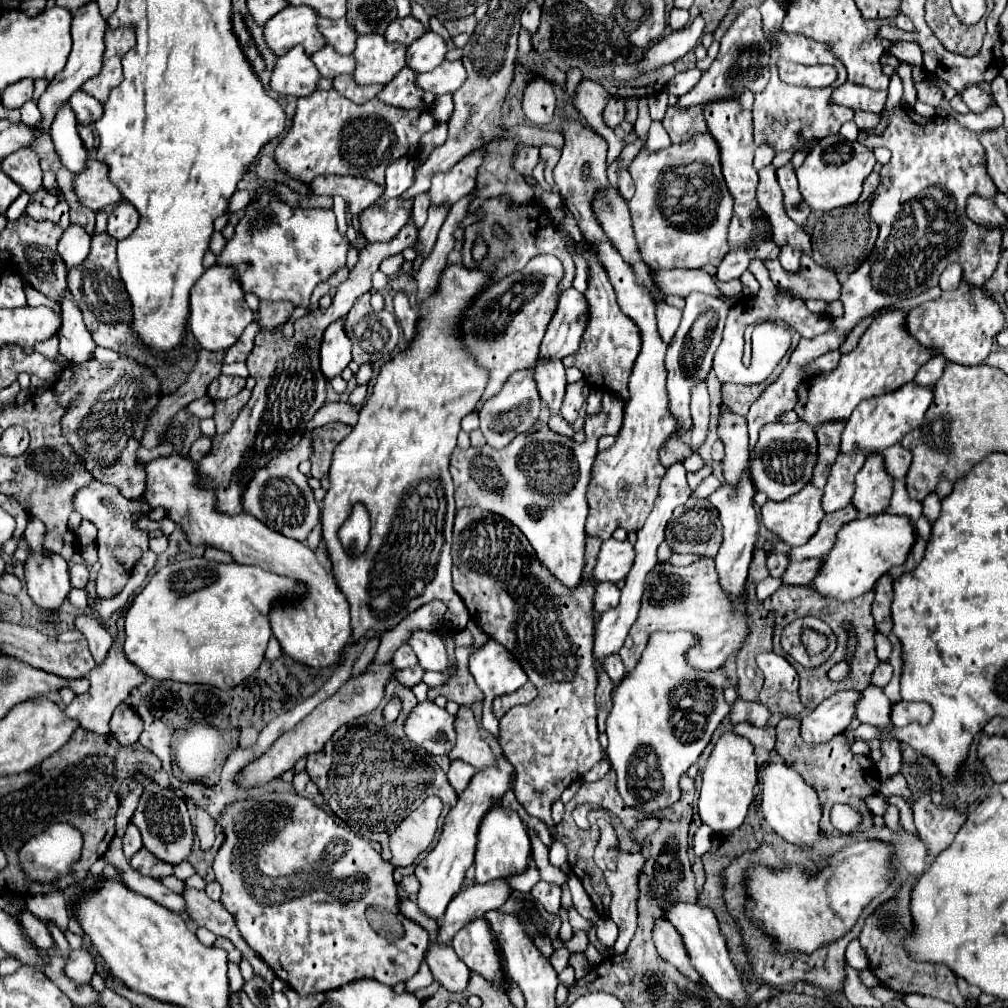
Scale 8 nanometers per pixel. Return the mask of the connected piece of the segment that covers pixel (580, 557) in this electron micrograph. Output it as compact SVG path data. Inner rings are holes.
M603 391L601 411L595 415L587 415L587 419L585 419L587 439L581 445L569 437L553 433L549 427L539 427L539 429L521 433L503 449L493 449L491 445L469 447L469 449L455 447L455 451L451 455L451 475L453 475L453 483L455 483L457 507L479 505L479 507L485 507L485 511L493 511L493 513L507 517L529 539L541 565L551 575L555 575L563 587L575 589L581 583L581 573L585 567L585 539L587 539L585 519L589 513L585 493L587 493L587 485L591 479L593 459L597 455L597 439L599 439L599 435L617 435L617 431L621 427L623 405L625 405L625 401L619 393Z

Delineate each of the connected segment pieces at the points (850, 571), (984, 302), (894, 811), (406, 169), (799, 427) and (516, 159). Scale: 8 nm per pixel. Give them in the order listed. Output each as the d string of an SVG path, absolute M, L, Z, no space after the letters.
M879 513L857 517L839 531L835 547L829 551L819 575L813 579L813 587L825 597L853 601L855 597L873 589L877 579L883 577L891 567L905 563L911 547L915 545L915 533L915 525L903 515Z
M961 281L955 291L943 291L939 299L913 307L907 315L907 329L923 345L939 349L953 363L981 365L991 351L993 335L1003 329L1003 321L999 303L985 289L969 287L967 281Z
M889 807L889 809L887 809L887 813L885 813L885 823L887 823L887 827L889 827L891 831L903 833L903 827L901 827L901 823L899 823L899 809L897 809L897 807Z
M401 157L385 167L385 193L381 199L375 201L375 205L383 205L389 199L399 197L407 187L413 183L413 169L415 169L415 159L413 157Z
M803 421L797 423L769 423L759 431L759 443L755 447L755 455L751 461L751 477L755 479L755 487L763 493L767 493L769 499L773 501L783 501L795 493L799 493L805 485L811 483L813 479L813 469L817 465L817 437L815 437L815 427Z
M517 145L515 155L513 155L513 169L517 169L519 175L531 175L531 171L537 163L539 163L539 149L537 147Z

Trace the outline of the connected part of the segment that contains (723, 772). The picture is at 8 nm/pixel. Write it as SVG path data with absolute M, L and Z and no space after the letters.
M733 731L723 733L707 759L707 767L703 769L703 783L699 795L701 821L717 833L737 829L747 817L747 809L755 799L753 793L755 785L757 785L757 763L753 745L749 743L749 739L735 735Z

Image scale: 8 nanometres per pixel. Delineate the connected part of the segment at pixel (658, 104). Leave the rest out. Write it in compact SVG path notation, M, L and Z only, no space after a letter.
M659 93L655 97L649 97L649 109L651 109L651 119L653 121L663 121L665 119L665 113L669 109L669 103L667 103L667 93Z

